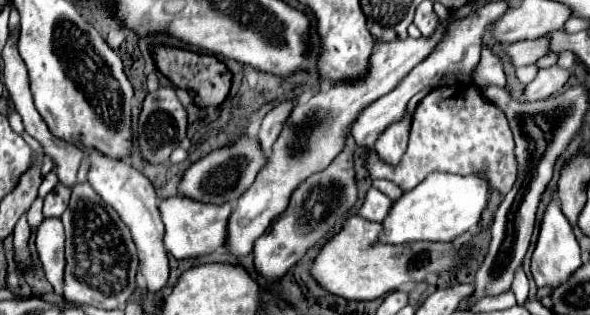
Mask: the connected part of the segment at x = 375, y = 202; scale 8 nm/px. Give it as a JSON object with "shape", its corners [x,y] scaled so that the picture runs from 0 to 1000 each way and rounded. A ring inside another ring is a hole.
{"shape":[[[629,594],[608,663],[608,683],[622,702],[649,702],[649,689],[656,683],[656,651],[663,651],[663,632],[656,619],[642,613],[642,600]]]}

